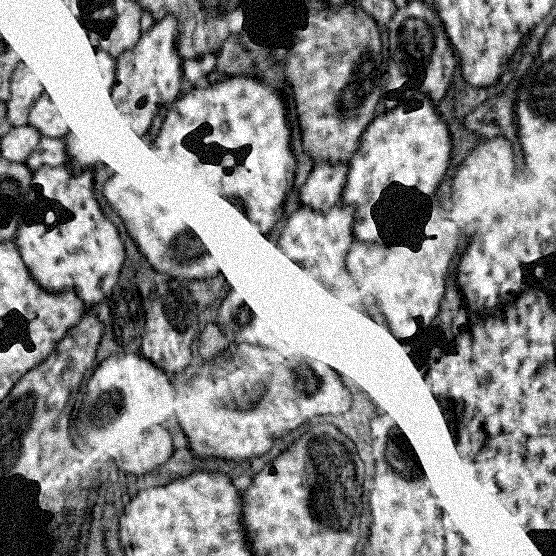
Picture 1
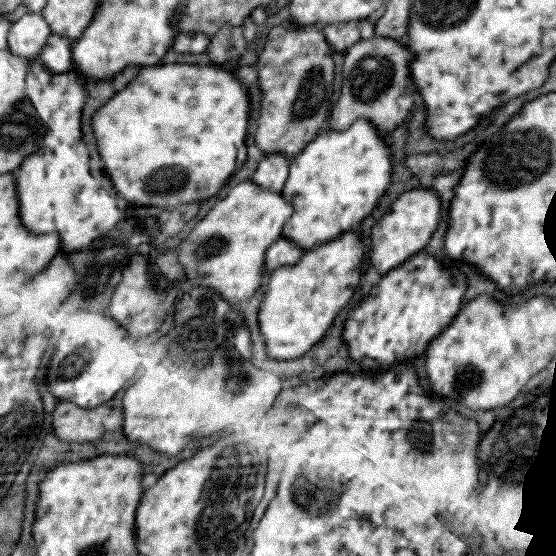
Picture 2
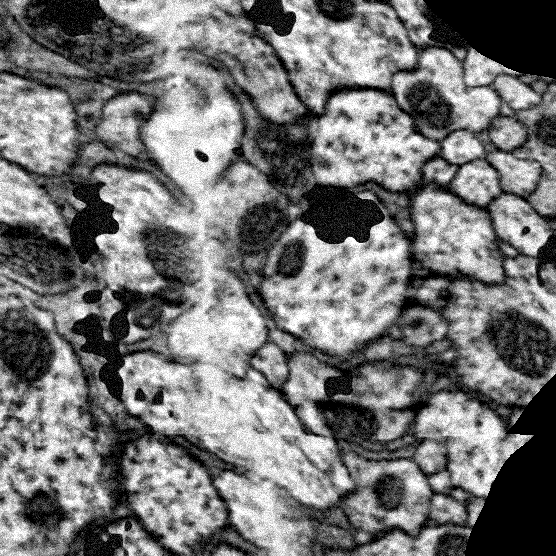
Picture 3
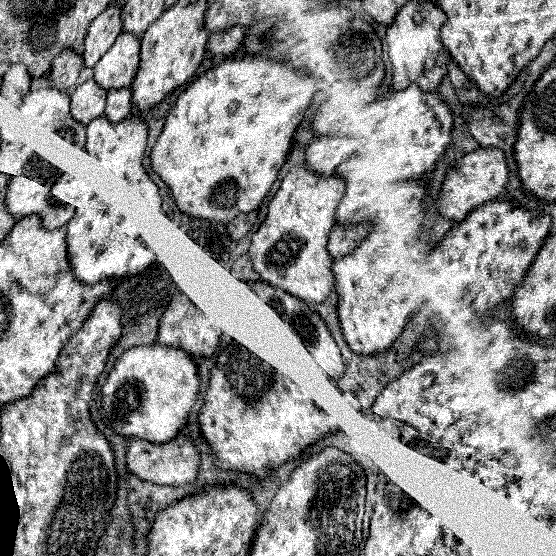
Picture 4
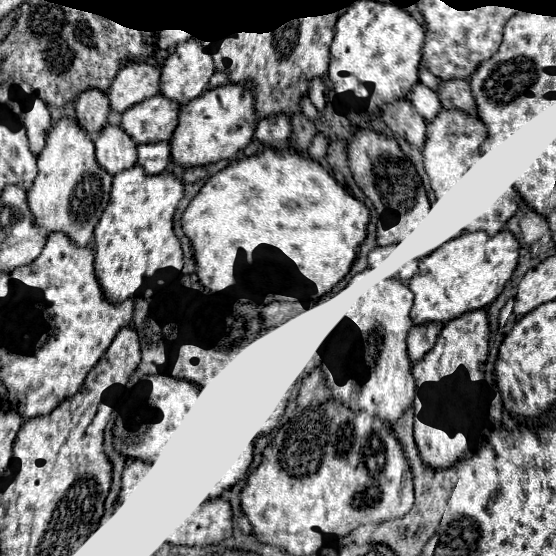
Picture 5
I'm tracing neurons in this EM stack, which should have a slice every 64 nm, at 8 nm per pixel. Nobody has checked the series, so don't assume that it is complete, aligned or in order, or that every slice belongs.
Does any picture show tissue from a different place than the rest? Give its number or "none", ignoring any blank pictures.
none

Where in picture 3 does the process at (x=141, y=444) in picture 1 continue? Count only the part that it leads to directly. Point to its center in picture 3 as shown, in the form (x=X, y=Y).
(x=122, y=114)

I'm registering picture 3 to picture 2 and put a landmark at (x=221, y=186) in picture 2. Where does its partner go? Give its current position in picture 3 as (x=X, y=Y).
(x=265, y=302)

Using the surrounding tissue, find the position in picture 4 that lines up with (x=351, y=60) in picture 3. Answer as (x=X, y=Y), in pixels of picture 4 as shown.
(x=38, y=284)

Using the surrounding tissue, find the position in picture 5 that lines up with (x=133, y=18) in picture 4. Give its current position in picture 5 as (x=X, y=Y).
(x=167, y=89)

